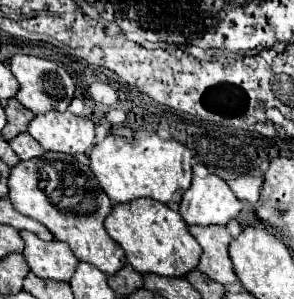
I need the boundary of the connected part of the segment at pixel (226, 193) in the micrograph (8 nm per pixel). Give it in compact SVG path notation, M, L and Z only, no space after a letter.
M216 174L192 180L192 186L184 192L180 202L180 214L186 224L226 226L238 216L242 202L234 196L230 186Z

